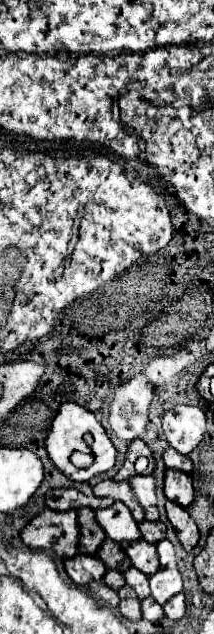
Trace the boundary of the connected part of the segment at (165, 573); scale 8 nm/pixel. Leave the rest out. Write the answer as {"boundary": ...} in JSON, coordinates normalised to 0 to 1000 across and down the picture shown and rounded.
{"boundary":[[[762,894],[696,910],[696,923],[706,923],[706,942],[743,954],[762,954],[855,929],[855,913],[836,901],[799,901],[799,894]]]}

